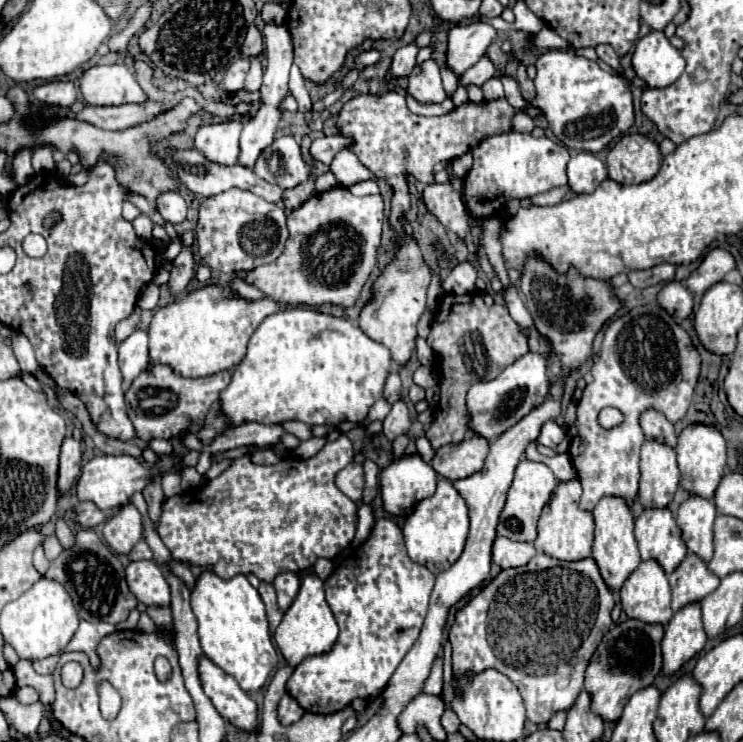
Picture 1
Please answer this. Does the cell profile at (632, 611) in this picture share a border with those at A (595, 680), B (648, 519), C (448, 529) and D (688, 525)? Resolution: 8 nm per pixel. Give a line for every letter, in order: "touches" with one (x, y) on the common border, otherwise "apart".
A: touches (647, 623)
B: touches (657, 563)
C: apart
D: apart

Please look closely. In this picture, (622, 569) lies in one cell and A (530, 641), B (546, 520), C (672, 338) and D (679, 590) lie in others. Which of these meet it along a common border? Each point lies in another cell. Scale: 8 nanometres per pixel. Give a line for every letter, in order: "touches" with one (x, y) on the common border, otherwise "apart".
A: touches (602, 577)
B: touches (594, 533)
C: touches (611, 495)
D: apart

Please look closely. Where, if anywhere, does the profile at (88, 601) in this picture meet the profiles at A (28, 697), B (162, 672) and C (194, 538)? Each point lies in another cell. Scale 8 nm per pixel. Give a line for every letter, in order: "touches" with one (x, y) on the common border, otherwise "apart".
A: apart
B: apart
C: apart

